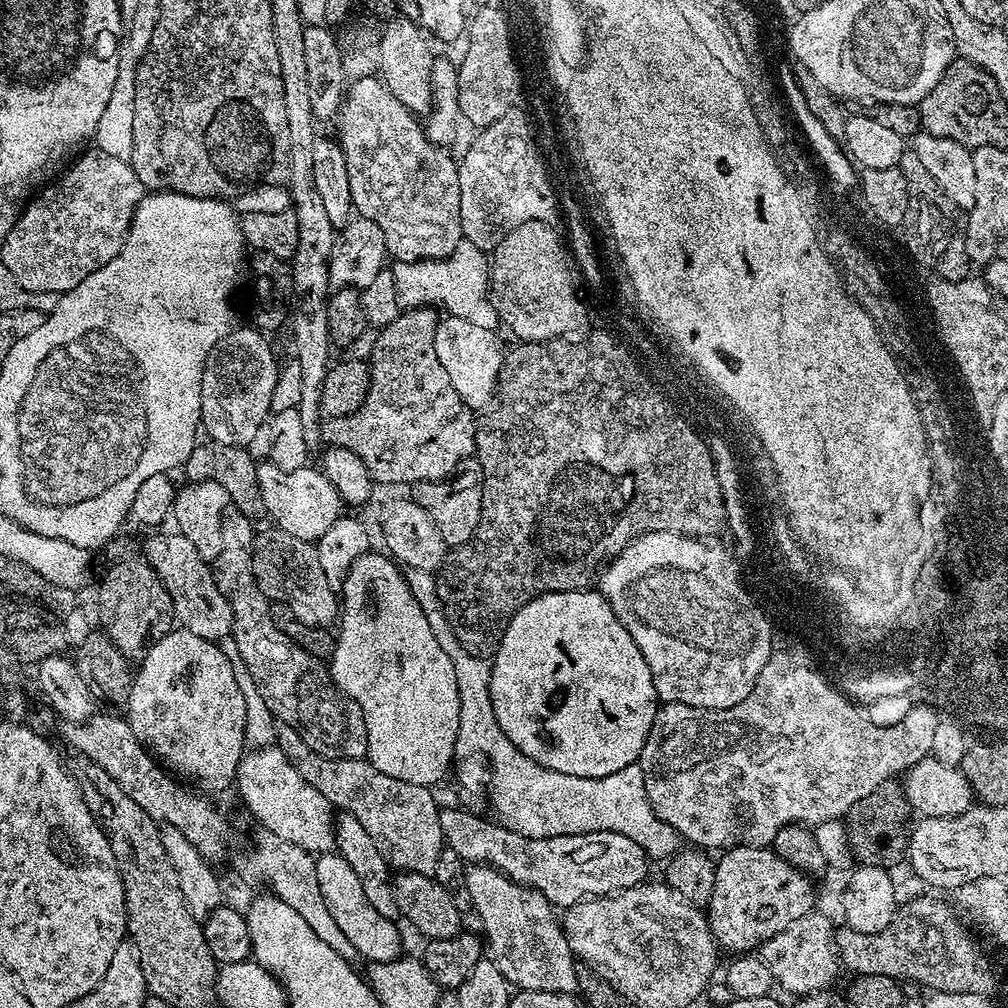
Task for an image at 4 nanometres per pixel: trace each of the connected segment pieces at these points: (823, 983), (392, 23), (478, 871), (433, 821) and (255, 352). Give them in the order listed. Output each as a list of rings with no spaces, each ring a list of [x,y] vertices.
[[[819,910],[808,912],[802,918],[790,922],[790,926],[786,926],[786,930],[782,930],[782,934],[778,934],[774,938],[770,938],[766,945],[766,959],[768,968],[772,971],[773,981],[777,985],[780,984],[788,992],[793,992],[793,997],[799,998],[808,995],[809,992],[822,992],[836,980],[836,975],[842,972],[842,965],[836,955],[836,941],[834,939],[834,924],[831,924]]]
[[[398,14],[379,29],[380,71],[378,73],[385,86],[414,114],[432,111],[432,61],[434,53],[428,49],[429,37],[415,19]]]
[[[472,864],[468,869],[469,872],[464,876],[468,896],[472,899],[477,914],[480,915],[480,924],[484,927],[483,935],[486,937],[491,959],[495,960],[498,970],[502,970],[509,985],[529,992],[575,993],[578,988],[576,984],[578,964],[573,957],[572,947],[564,936],[564,929],[558,923],[558,916],[555,916],[557,913],[554,911],[554,905],[538,890],[511,880],[491,864]]]
[[[277,723],[274,744],[284,753],[288,763],[295,766],[298,774],[322,793],[329,804],[354,814],[354,818],[362,822],[366,834],[374,838],[378,850],[393,869],[427,876],[435,873],[440,864],[440,851],[446,848],[439,803],[423,800],[420,796],[408,796],[410,786],[406,782],[390,778],[390,774],[382,774],[367,759],[338,760],[318,755],[288,724]]]
[[[237,327],[229,333],[206,358],[205,369],[202,372],[201,384],[201,416],[203,431],[208,431],[207,439],[213,444],[226,446],[248,446],[251,440],[260,432],[264,419],[269,419],[274,394],[274,382],[278,371],[278,363],[268,345],[269,337],[265,333],[251,327]]]

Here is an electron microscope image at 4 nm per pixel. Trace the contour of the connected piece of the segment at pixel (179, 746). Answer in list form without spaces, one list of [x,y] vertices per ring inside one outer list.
[[[183,630],[166,633],[139,661],[126,705],[128,725],[140,743],[169,773],[189,785],[197,784],[192,786],[204,794],[212,794],[208,792],[216,792],[232,779],[235,781],[246,755],[246,702],[238,678],[234,678],[233,657],[227,656],[220,647],[215,640],[198,638],[198,634]]]

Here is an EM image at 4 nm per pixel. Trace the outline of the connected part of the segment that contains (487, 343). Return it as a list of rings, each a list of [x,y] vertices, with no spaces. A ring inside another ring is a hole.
[[[445,315],[443,319],[444,321],[432,332],[438,362],[442,362],[446,374],[450,374],[454,390],[458,390],[462,402],[466,402],[468,408],[487,409],[497,395],[492,388],[496,364],[500,361],[500,356],[497,355],[497,333],[486,330],[486,326],[474,326],[474,322],[466,322],[466,318]]]

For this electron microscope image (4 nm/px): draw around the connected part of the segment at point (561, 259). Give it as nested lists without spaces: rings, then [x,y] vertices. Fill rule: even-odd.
[[[535,220],[529,224],[518,226],[510,234],[506,234],[506,238],[502,238],[502,242],[497,248],[491,249],[490,252],[490,295],[496,305],[496,312],[500,316],[501,321],[509,328],[516,328],[516,332],[520,332],[521,336],[548,336],[551,339],[555,337],[569,337],[571,344],[576,344],[580,340],[586,338],[586,322],[584,321],[583,308],[580,308],[581,293],[576,293],[576,280],[572,277],[574,274],[573,265],[570,263],[569,253],[566,251],[566,244],[560,241],[560,236],[555,232],[552,224],[543,224]]]

